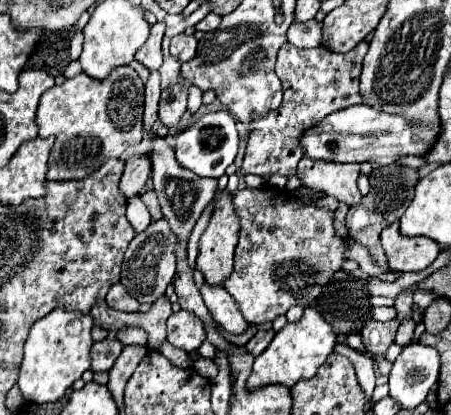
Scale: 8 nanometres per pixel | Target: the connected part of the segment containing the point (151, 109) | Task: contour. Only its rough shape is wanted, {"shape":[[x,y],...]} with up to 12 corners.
{"shape":[[151,71],[145,83],[143,127],[157,121],[159,71]]}

